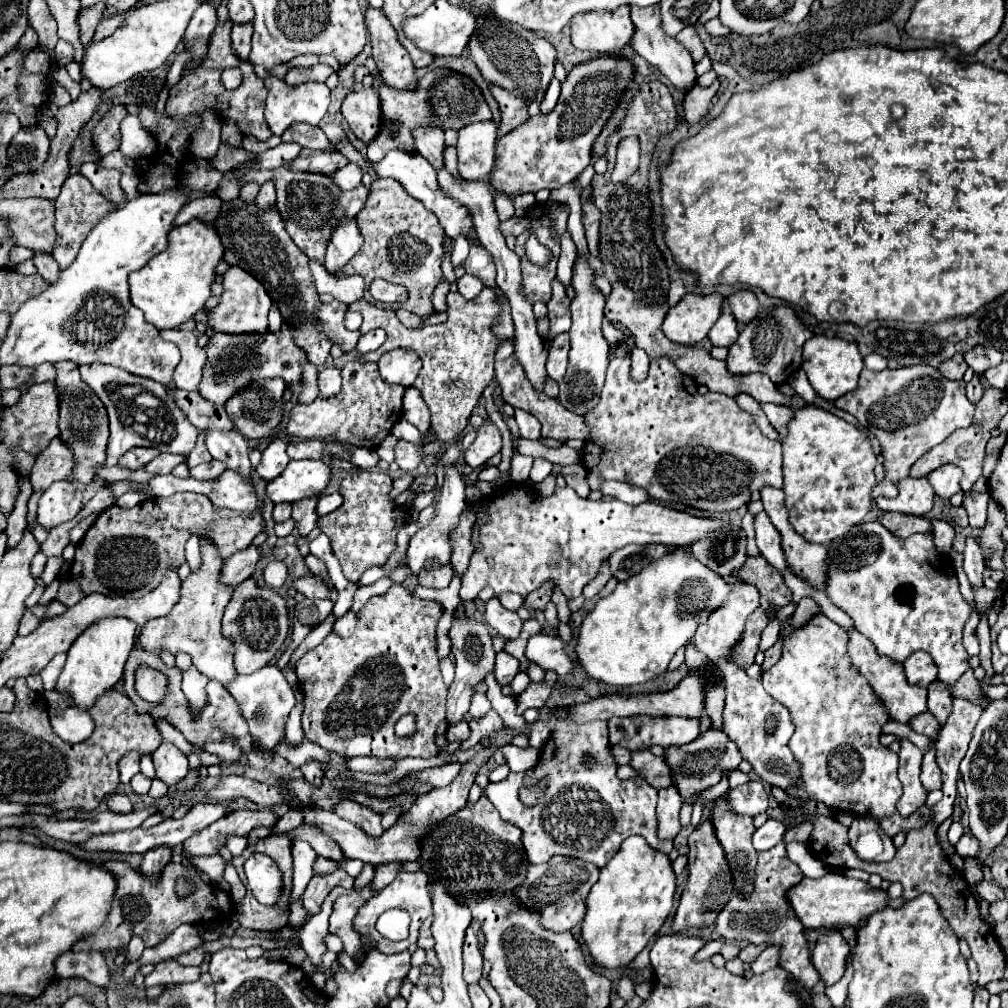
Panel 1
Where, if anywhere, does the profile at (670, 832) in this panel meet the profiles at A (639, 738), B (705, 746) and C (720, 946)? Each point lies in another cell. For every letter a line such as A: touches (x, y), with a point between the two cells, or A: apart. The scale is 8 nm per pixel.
A: apart
B: touches (677, 793)
C: apart

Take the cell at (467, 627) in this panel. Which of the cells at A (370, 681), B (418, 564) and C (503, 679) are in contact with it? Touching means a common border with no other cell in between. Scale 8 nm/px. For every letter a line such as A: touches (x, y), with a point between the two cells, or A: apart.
A: touches (445, 703)
B: apart
C: touches (494, 663)

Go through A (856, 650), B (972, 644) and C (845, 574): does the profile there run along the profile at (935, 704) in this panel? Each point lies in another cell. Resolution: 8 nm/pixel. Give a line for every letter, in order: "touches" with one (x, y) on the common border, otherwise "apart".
A: touches (926, 699)
B: apart
C: touches (942, 682)

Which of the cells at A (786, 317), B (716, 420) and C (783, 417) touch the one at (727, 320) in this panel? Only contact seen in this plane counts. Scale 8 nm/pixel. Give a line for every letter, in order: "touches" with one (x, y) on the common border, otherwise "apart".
A: touches (737, 338)
B: apart
C: apart

